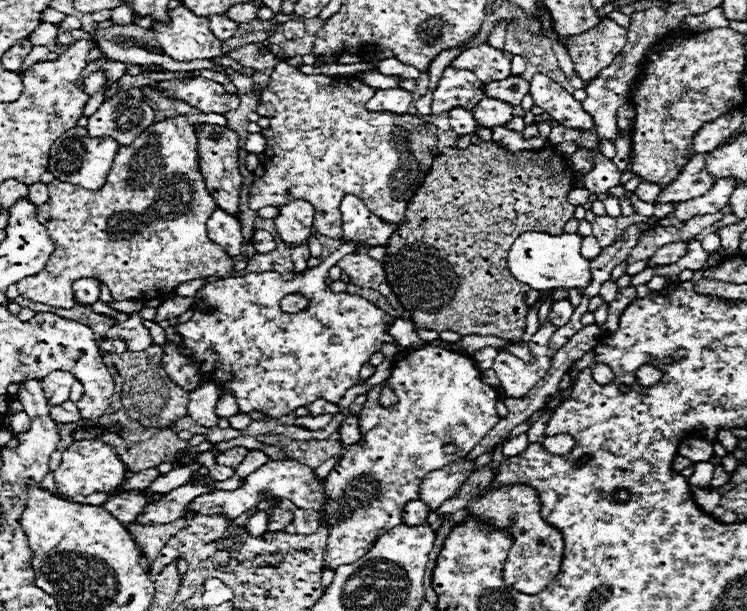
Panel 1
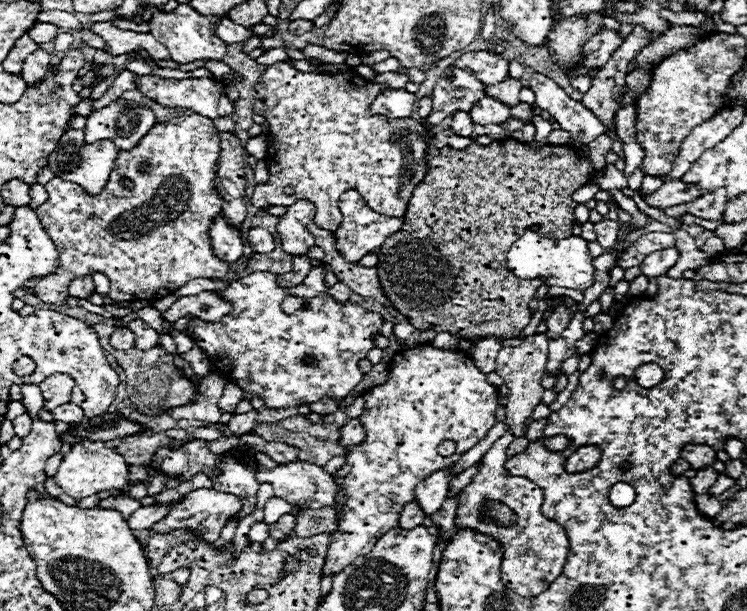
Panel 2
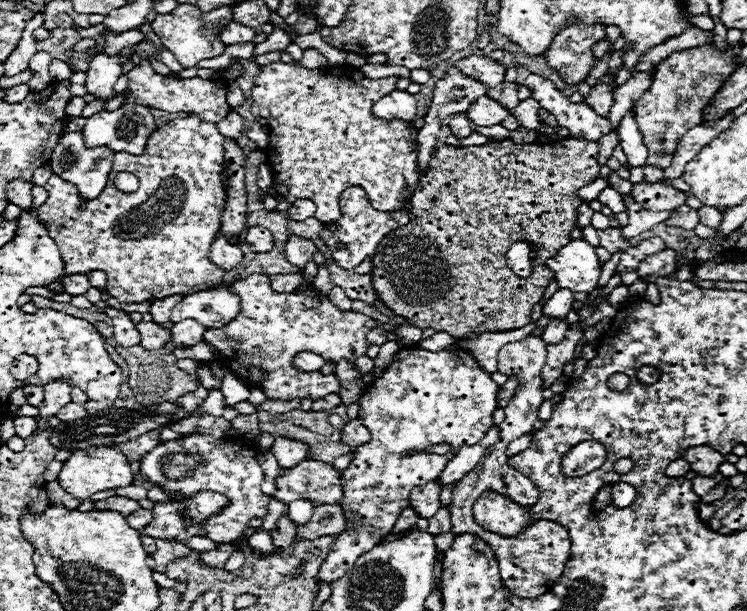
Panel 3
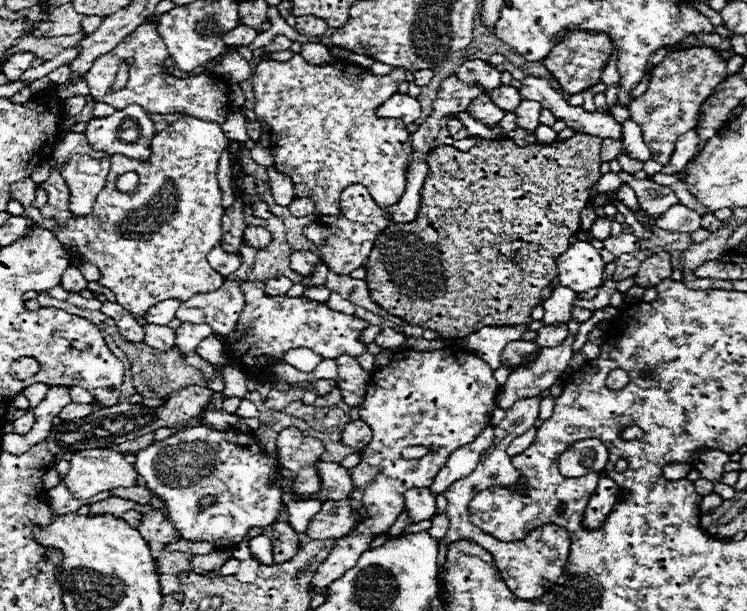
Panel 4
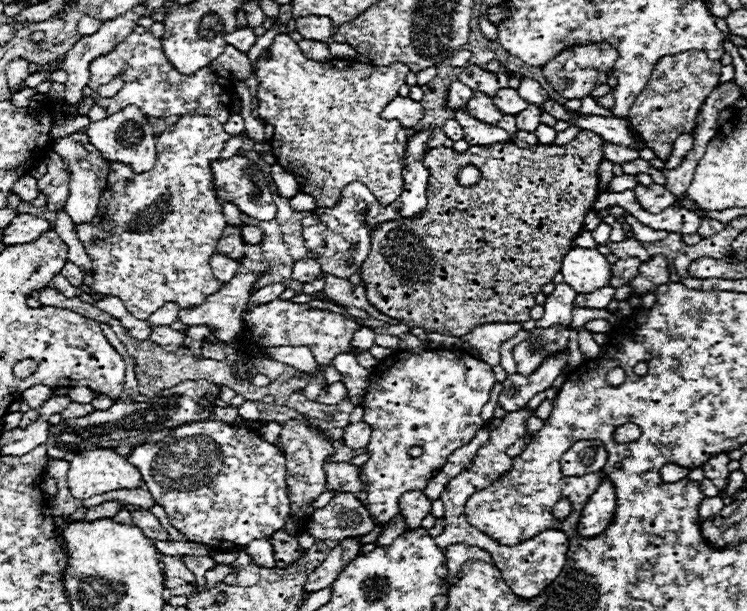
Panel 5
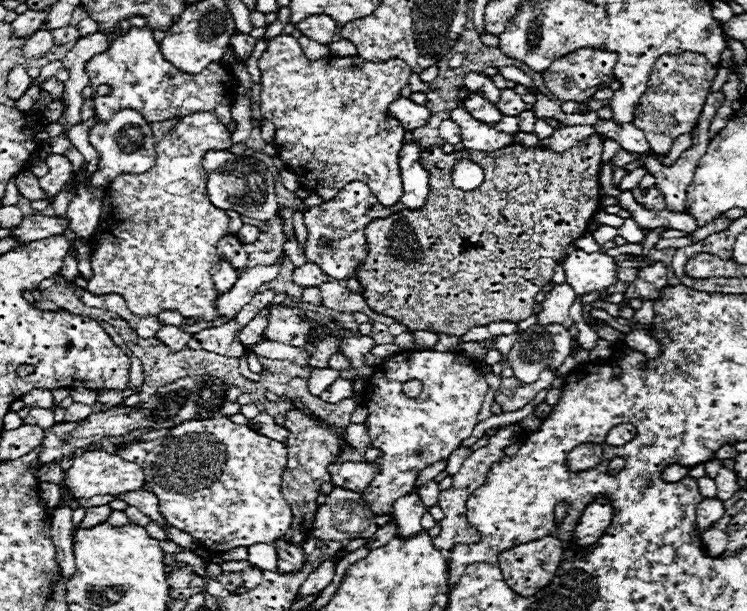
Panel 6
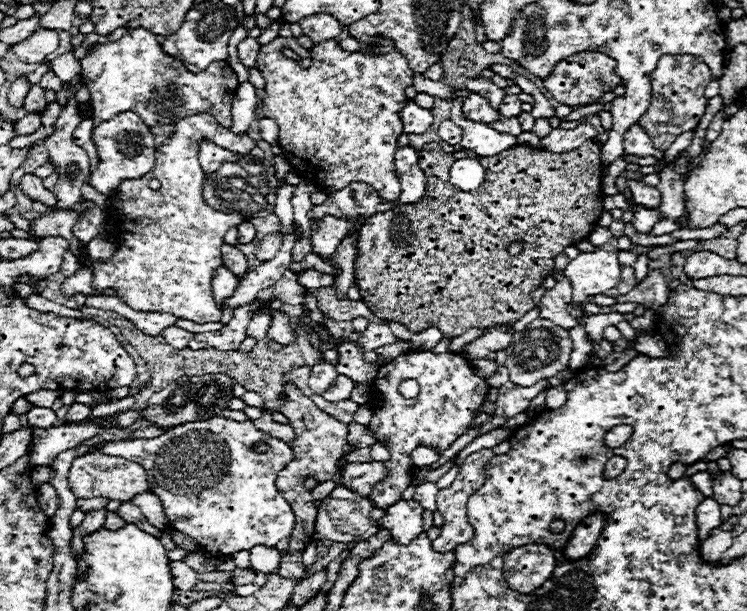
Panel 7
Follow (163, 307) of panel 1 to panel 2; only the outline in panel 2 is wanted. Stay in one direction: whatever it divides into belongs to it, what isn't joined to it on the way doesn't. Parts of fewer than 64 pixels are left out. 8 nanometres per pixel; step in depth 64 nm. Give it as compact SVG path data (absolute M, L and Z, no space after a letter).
M200 292L196 296L184 296L178 298L166 312L164 312L164 320L168 322L176 322L178 318L190 314L196 318L202 318L206 322L220 322L220 318L224 314L230 312L228 302L224 302L220 296L212 294L212 292Z

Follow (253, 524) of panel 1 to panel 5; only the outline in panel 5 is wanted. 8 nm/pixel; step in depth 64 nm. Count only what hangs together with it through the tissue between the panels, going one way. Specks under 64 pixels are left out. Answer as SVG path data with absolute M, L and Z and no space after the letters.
M252 540L250 544L246 544L246 552L250 554L252 562L258 564L258 566L264 566L264 568L272 568L276 566L274 564L274 550L272 550L272 544L270 540Z

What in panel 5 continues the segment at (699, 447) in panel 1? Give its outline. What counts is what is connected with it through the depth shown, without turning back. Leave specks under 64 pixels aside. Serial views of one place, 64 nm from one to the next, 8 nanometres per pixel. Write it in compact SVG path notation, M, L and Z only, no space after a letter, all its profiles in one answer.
M720 452L720 454L712 454L712 456L702 464L704 478L712 480L718 490L724 490L724 488L726 488L726 480L728 480L728 474L730 474L728 468L726 468L728 462L730 462L728 454Z

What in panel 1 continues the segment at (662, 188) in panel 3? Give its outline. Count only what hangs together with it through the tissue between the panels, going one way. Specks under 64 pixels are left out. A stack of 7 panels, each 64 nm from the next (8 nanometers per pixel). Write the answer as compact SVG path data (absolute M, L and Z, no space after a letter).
M698 154L690 160L690 164L684 168L680 178L672 182L672 186L664 188L656 202L682 202L696 198L700 194L706 194L710 186L714 186L714 176L706 170L706 158L708 154Z

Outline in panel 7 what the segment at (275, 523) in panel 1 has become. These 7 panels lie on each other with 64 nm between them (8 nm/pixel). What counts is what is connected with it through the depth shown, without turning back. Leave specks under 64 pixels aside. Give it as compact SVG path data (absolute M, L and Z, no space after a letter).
M282 550L280 552L280 566L278 574L284 578L302 578L306 574L306 568L302 564L302 552Z

